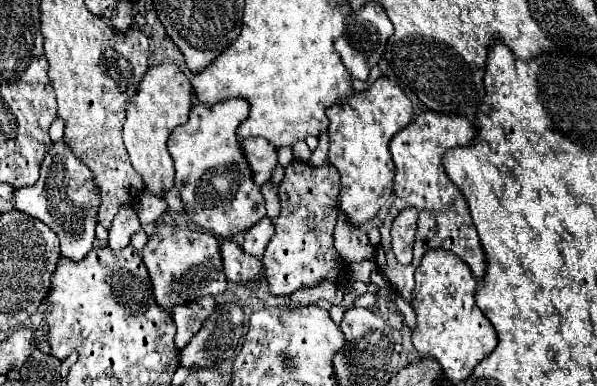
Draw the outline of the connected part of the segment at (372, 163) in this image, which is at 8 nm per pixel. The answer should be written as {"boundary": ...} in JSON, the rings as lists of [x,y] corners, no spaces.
{"boundary":[[[380,77],[366,91],[336,101],[326,113],[330,119],[328,161],[342,175],[340,209],[352,223],[362,225],[386,205],[394,191],[394,163],[388,143],[398,131],[410,125],[412,103],[394,81]]]}

